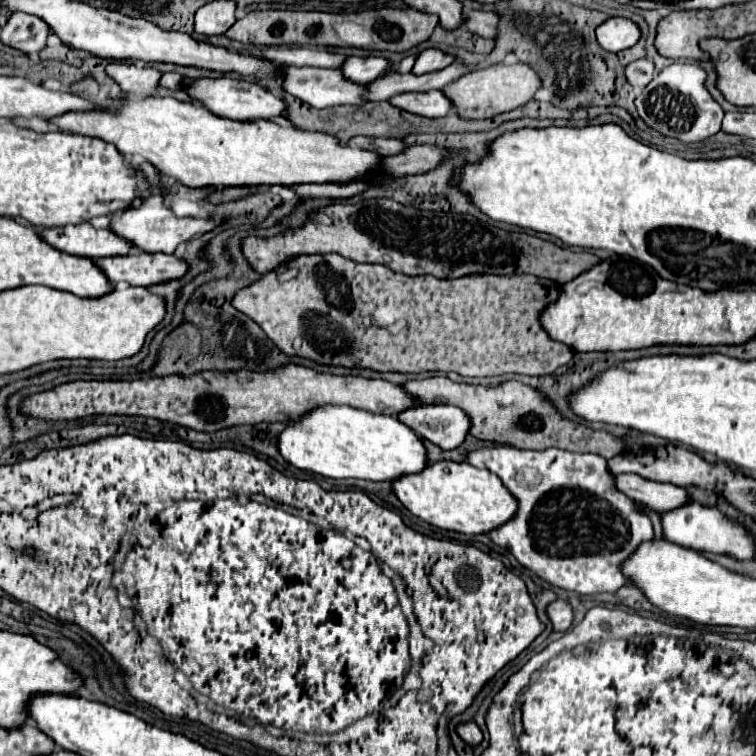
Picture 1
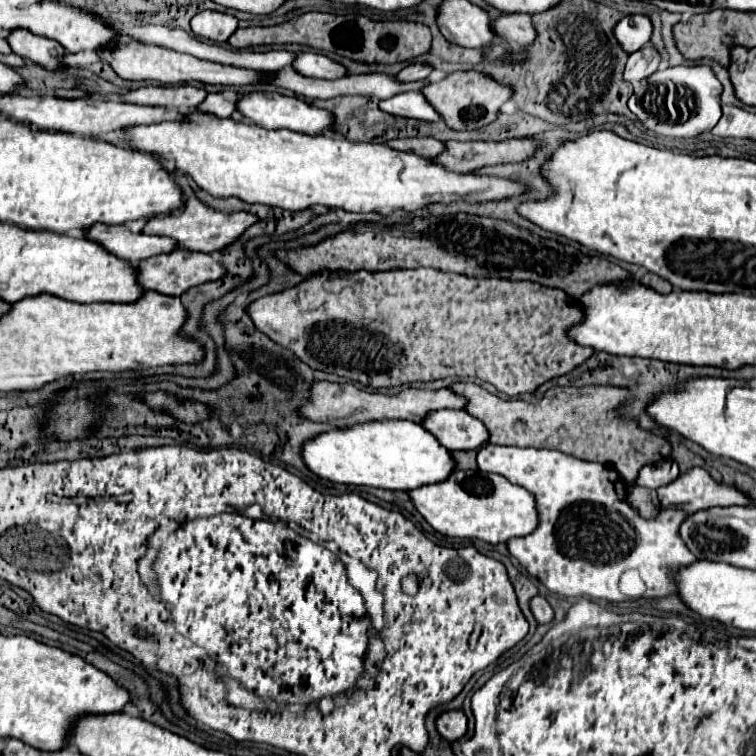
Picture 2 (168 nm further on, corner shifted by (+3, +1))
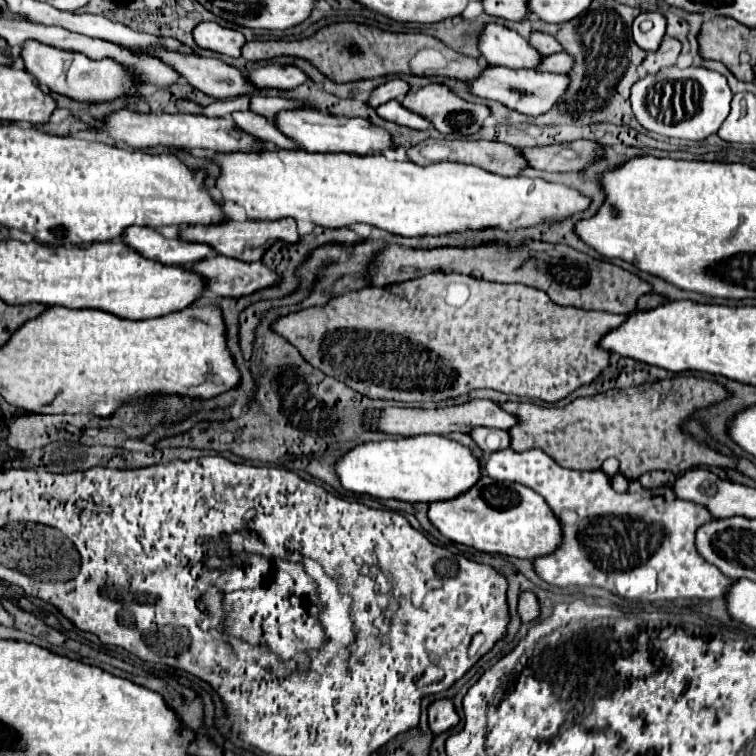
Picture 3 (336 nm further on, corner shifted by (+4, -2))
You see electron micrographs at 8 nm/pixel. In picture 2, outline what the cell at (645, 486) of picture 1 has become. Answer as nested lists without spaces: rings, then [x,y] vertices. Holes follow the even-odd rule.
[[[695,467],[665,487],[657,489],[663,509],[683,509],[685,513],[695,513],[709,507],[729,507],[729,505],[749,505],[749,499],[723,483],[715,483],[711,475]]]

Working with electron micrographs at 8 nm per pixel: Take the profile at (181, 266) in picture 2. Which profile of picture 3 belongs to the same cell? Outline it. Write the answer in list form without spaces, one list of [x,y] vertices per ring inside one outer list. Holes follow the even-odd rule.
[[[218,253],[206,256],[206,260],[196,262],[190,268],[194,272],[200,272],[210,282],[208,290],[216,296],[250,296],[258,290],[278,286],[282,282],[282,276],[270,270],[260,260],[242,262]]]

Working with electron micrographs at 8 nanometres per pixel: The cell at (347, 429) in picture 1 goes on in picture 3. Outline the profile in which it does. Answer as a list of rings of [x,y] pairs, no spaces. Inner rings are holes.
[[[426,434],[360,444],[338,460],[336,474],[342,486],[356,494],[430,504],[452,500],[454,496],[460,496],[460,492],[466,492],[466,488],[472,488],[482,478],[482,466],[472,450],[460,442]]]

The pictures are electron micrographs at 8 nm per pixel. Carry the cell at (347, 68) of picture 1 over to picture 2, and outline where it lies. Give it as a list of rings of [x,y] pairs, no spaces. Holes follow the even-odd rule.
[[[299,53],[293,63],[293,69],[301,75],[315,79],[339,79],[347,75],[347,69],[341,63],[319,53]]]

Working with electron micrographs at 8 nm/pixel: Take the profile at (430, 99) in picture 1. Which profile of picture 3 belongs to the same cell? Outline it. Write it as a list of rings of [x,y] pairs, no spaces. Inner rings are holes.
[[[390,100],[390,102],[382,104],[382,106],[378,106],[376,112],[378,112],[380,118],[384,118],[388,122],[410,126],[410,128],[416,128],[416,130],[426,130],[430,126],[430,122],[426,118],[422,118],[422,116],[418,116],[418,114],[402,108],[402,104],[396,102],[396,100]]]

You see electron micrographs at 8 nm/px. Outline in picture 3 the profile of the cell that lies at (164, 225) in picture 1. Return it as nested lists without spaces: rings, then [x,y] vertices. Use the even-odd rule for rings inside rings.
[[[284,218],[284,220],[274,220],[274,222],[260,222],[260,220],[246,220],[246,222],[234,222],[234,220],[226,220],[224,224],[210,224],[210,226],[188,226],[182,230],[182,236],[188,242],[202,242],[212,246],[218,254],[230,256],[230,258],[238,258],[242,262],[256,262],[262,260],[264,252],[278,240],[288,242],[288,244],[296,244],[300,240],[298,230],[296,230],[296,222],[292,218]]]

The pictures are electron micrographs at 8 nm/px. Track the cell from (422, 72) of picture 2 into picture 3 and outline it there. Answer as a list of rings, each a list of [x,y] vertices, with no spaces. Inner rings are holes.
[[[400,78],[396,80],[388,80],[386,84],[380,84],[378,88],[372,90],[370,98],[368,98],[368,106],[372,108],[378,108],[380,104],[388,102],[388,100],[402,100],[408,92],[408,84]]]

